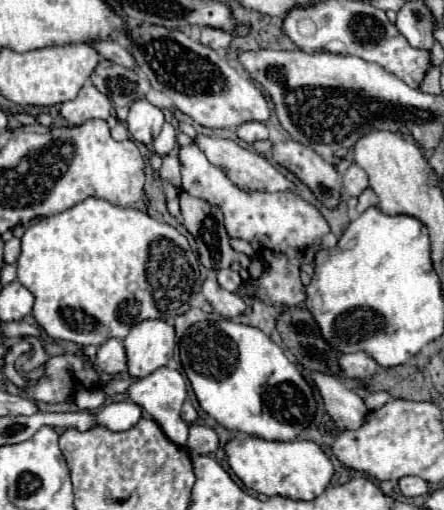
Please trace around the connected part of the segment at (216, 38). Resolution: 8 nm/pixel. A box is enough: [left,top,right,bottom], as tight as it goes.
[201,27,231,49]

